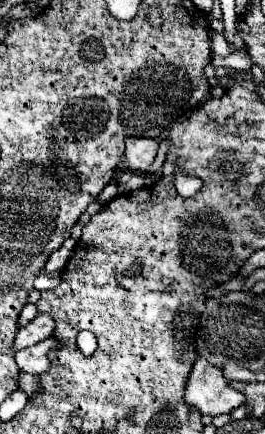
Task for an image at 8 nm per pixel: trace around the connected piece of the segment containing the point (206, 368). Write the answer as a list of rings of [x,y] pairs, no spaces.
[[[198,359],[188,375],[184,399],[202,415],[224,415],[244,403],[244,395],[230,389],[222,371],[204,359]]]

